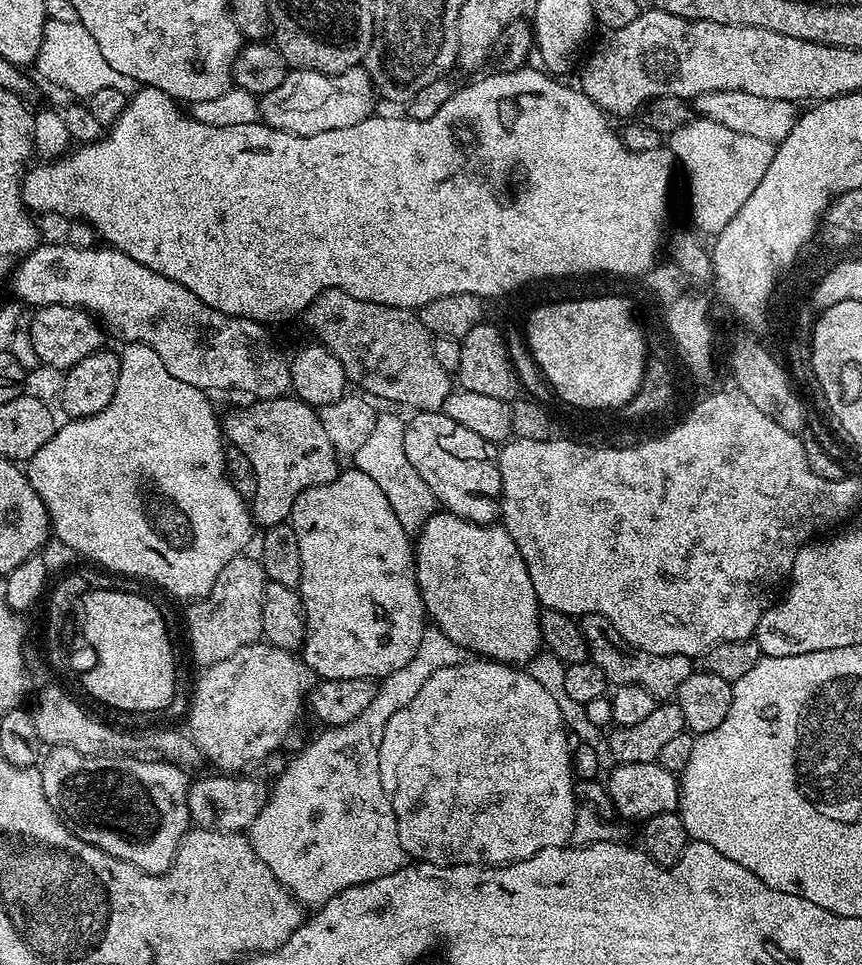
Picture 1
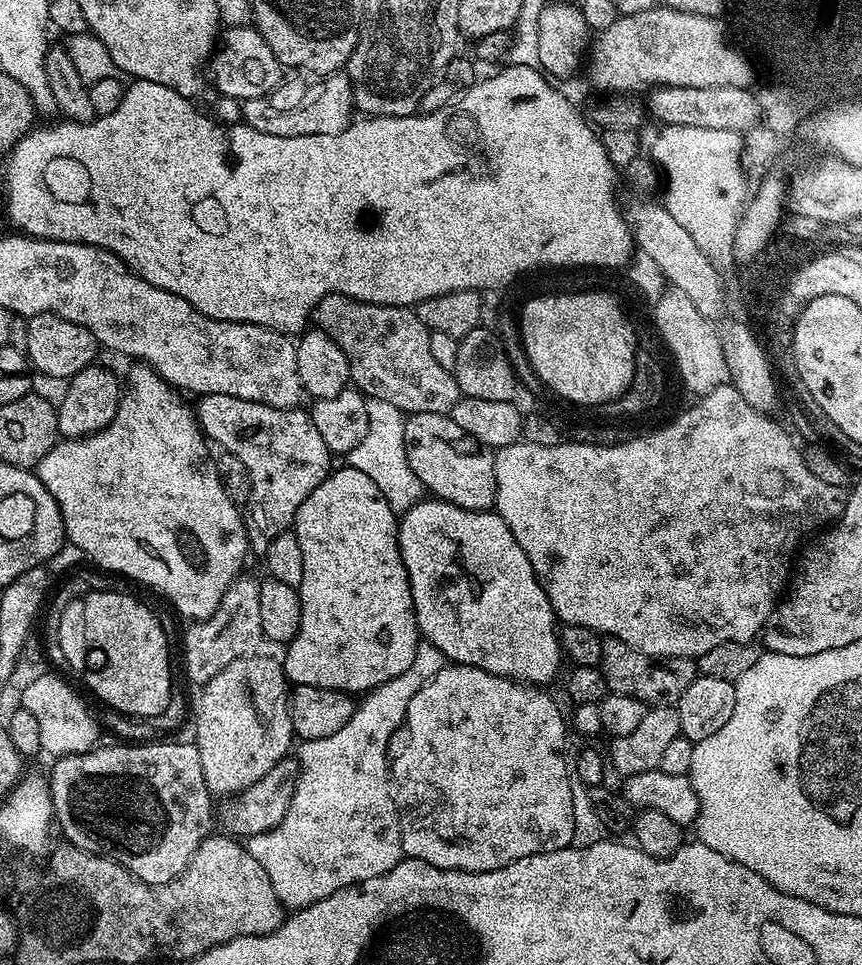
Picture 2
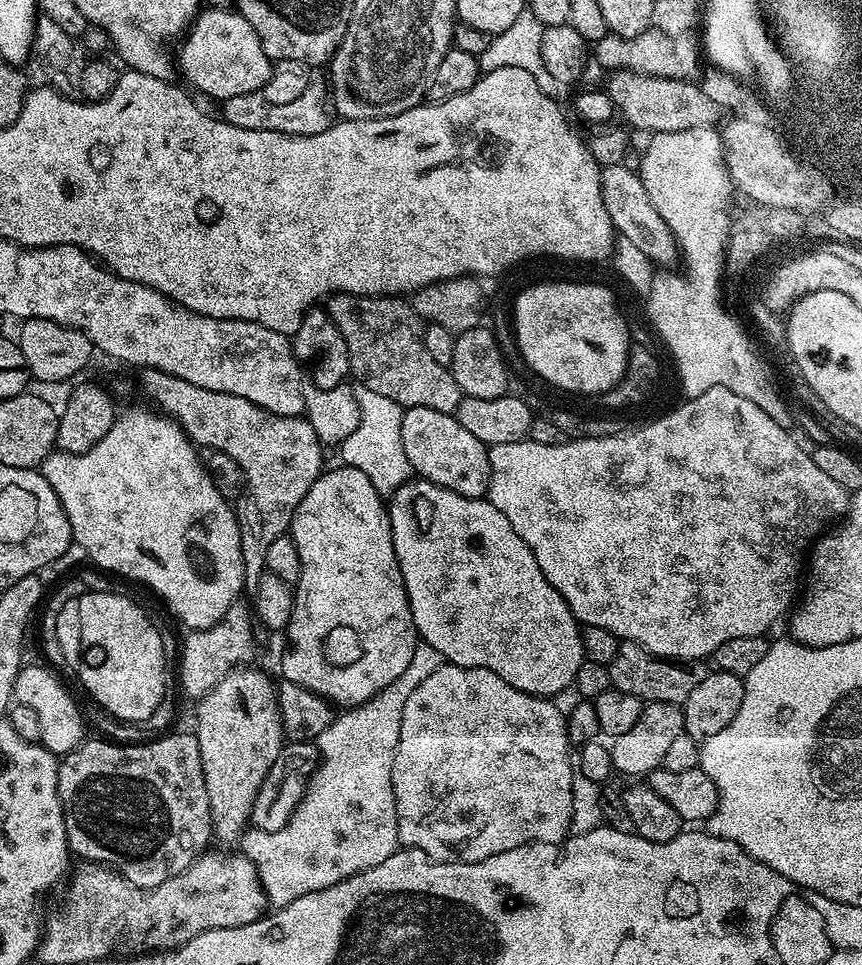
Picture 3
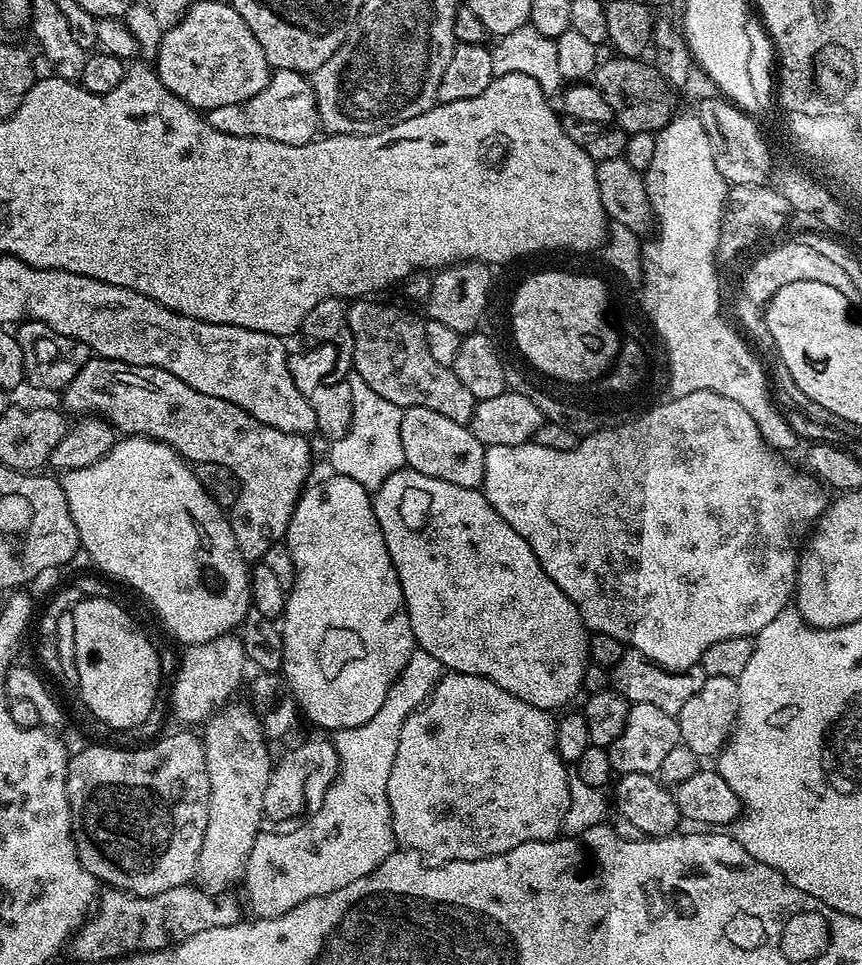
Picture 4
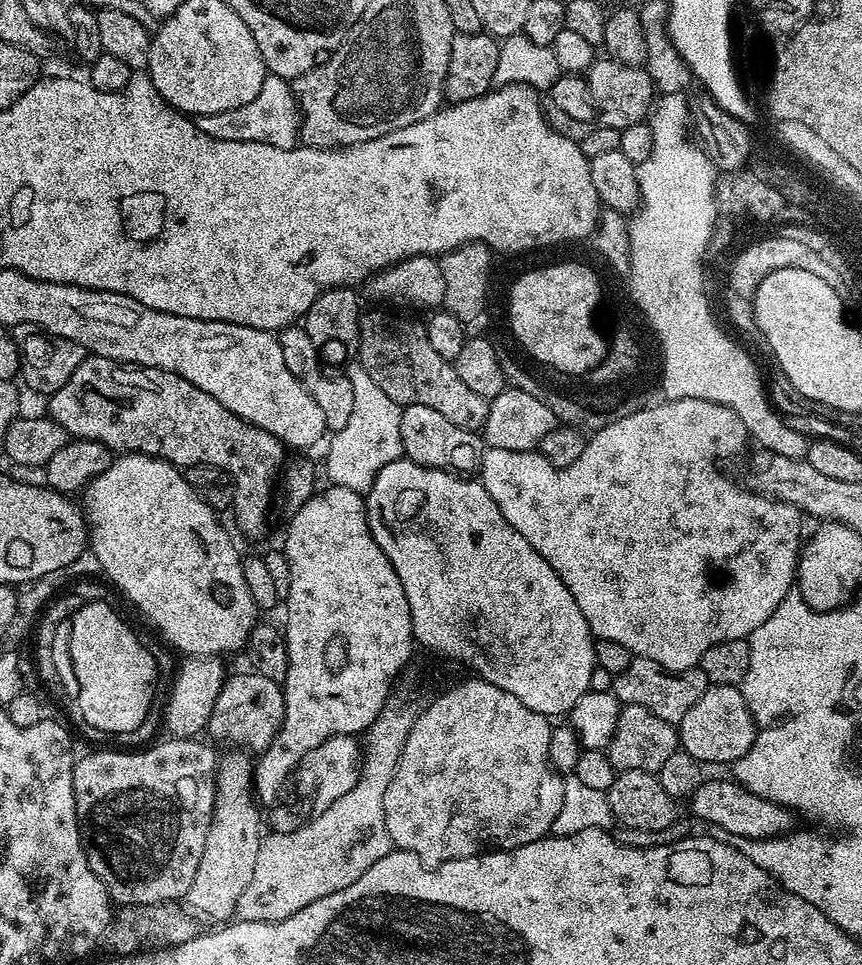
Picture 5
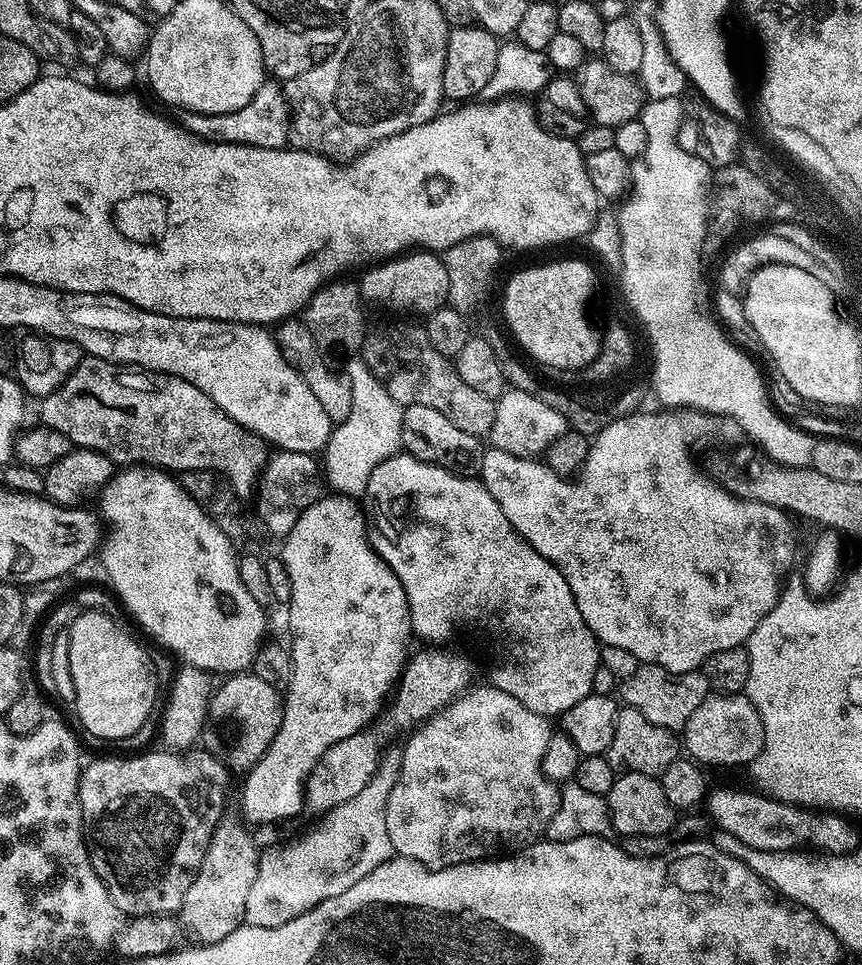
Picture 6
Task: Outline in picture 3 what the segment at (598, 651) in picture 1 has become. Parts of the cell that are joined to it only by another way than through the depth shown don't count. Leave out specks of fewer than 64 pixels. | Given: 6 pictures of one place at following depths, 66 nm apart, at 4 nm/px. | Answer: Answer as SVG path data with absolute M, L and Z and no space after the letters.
M613 643L610 658L606 658L606 666L602 671L611 695L618 698L630 698L630 702L638 702L644 710L649 708L679 709L702 679L697 661L657 662L649 656L643 656L638 650L634 650L634 646L618 643Z

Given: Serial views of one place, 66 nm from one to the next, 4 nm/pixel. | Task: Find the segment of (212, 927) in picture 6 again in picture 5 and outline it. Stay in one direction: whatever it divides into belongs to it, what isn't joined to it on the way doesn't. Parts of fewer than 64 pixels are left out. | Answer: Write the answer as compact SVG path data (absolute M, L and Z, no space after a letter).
M244 754L232 755L236 756L221 755L218 760L216 805L210 830L206 834L206 850L202 850L202 862L198 862L194 882L190 882L186 897L187 907L197 917L220 920L216 922L228 922L236 916L242 890L246 890L250 877L254 875L254 862L258 858L258 846L262 839L260 816L256 813L258 804L254 799L253 761Z

